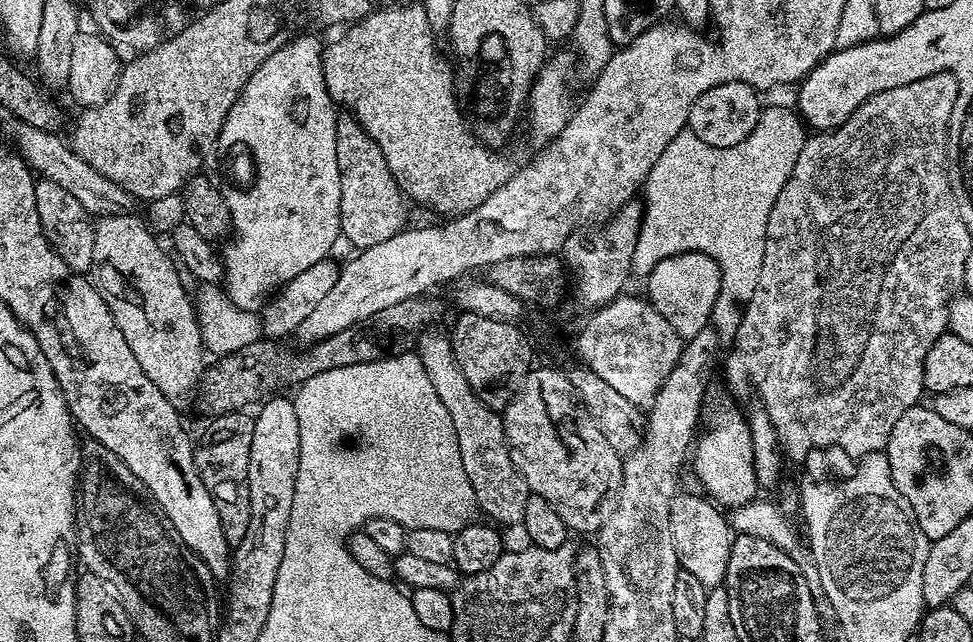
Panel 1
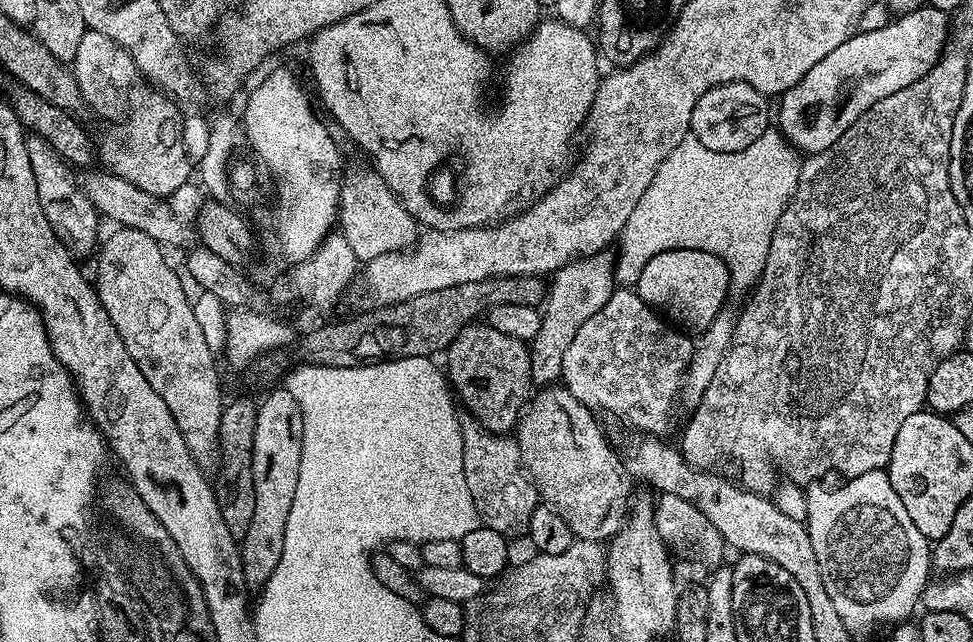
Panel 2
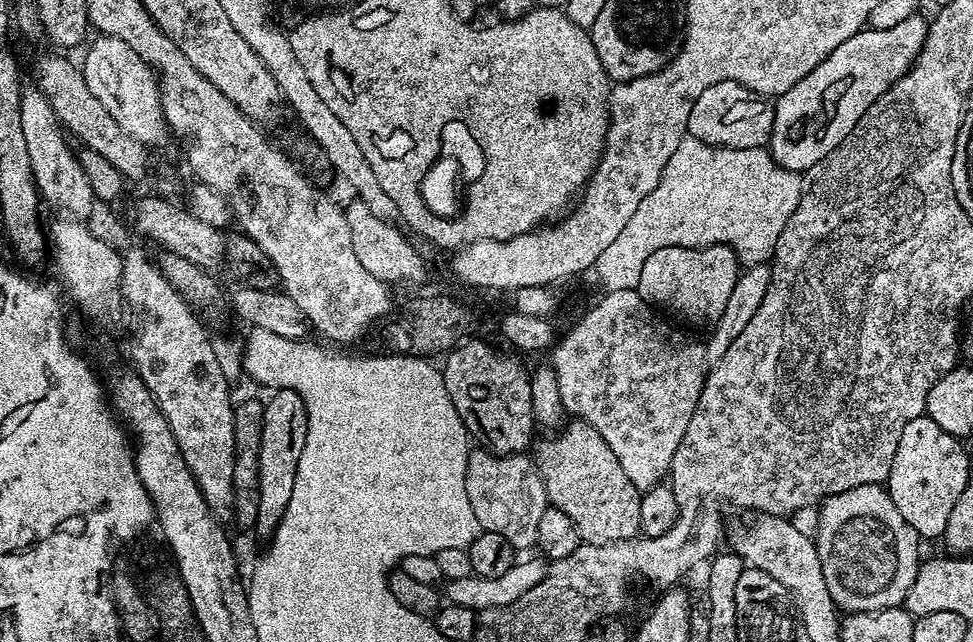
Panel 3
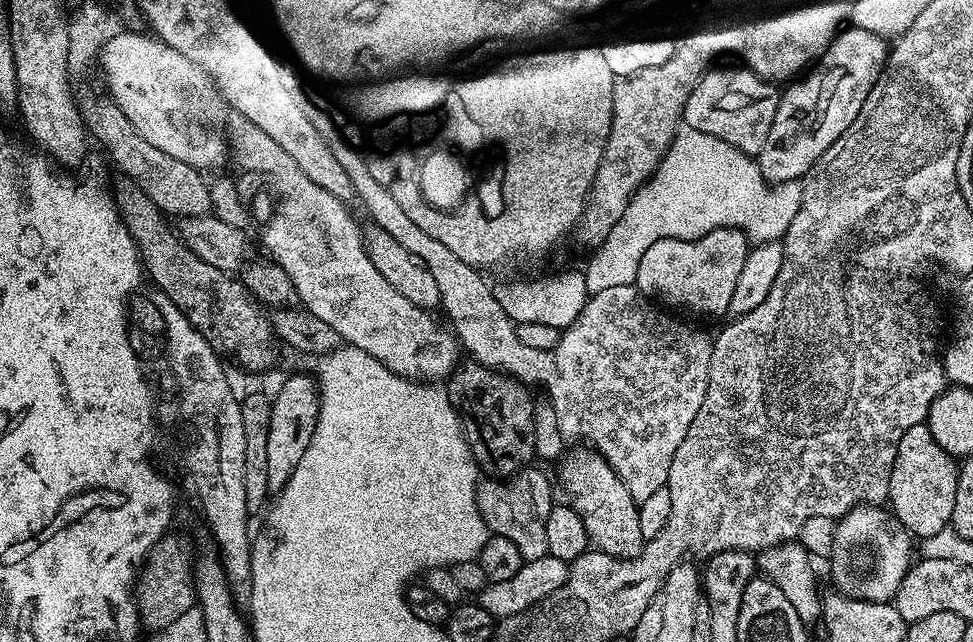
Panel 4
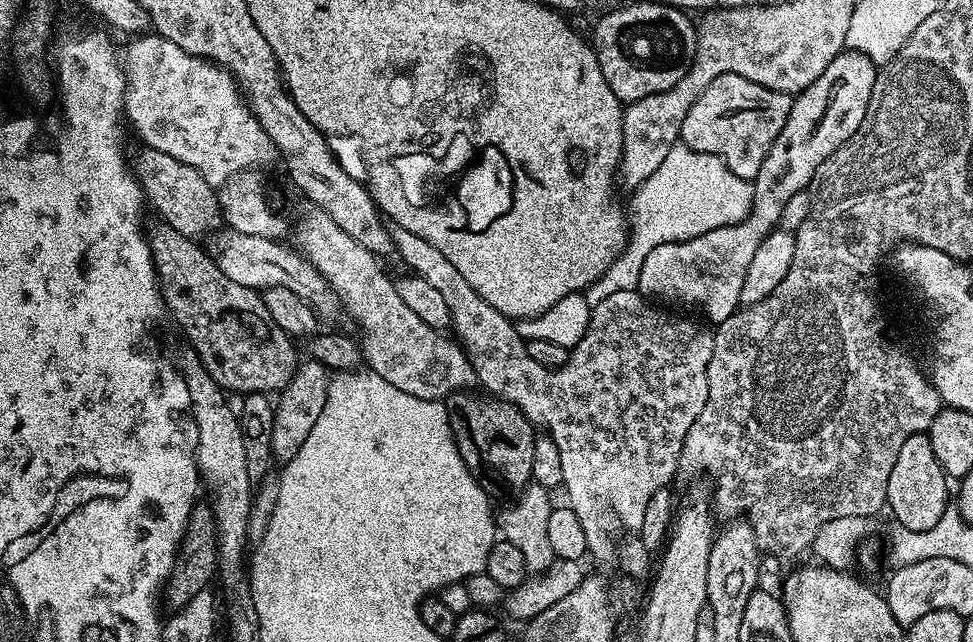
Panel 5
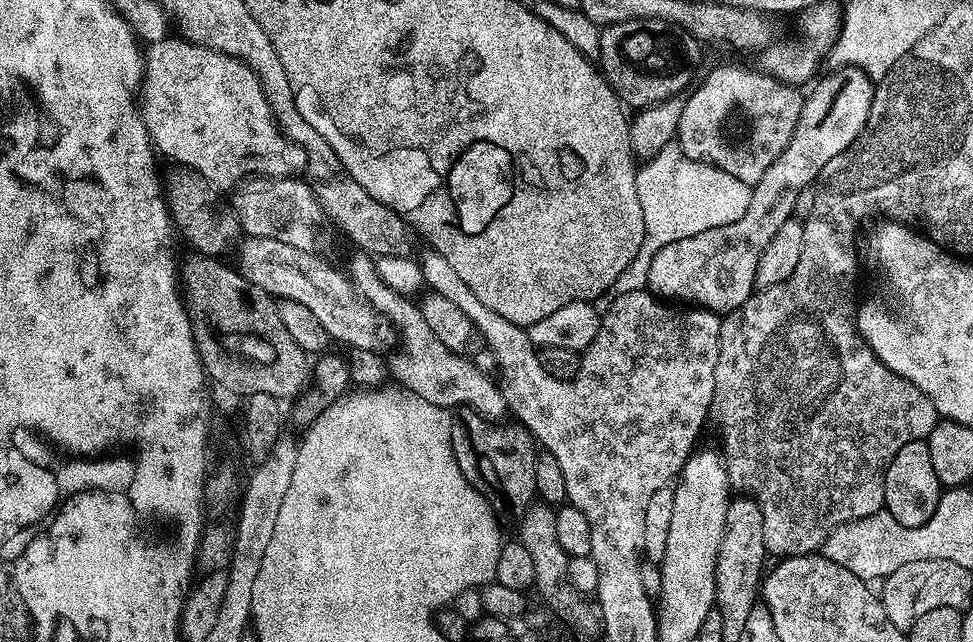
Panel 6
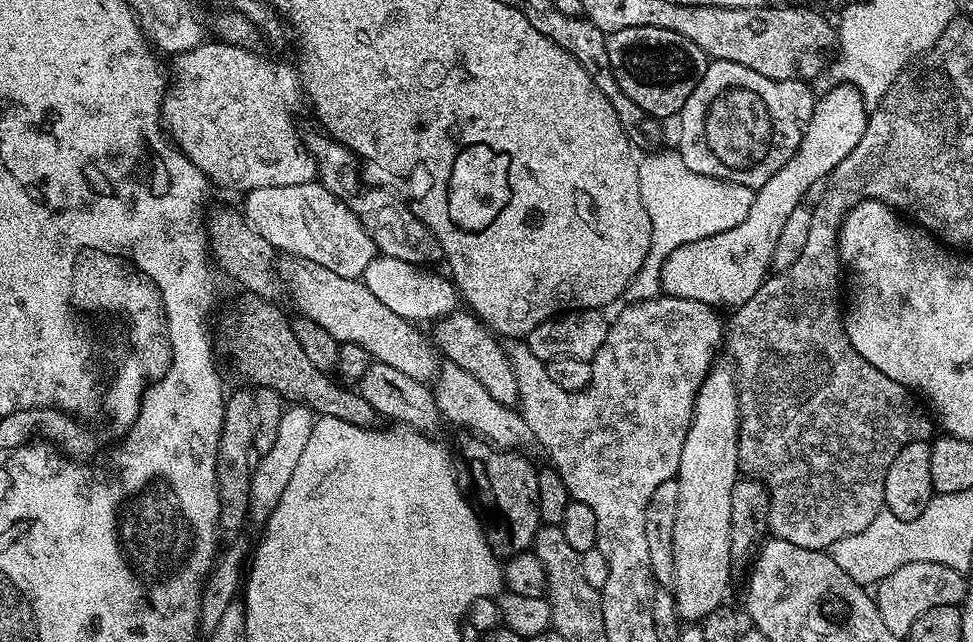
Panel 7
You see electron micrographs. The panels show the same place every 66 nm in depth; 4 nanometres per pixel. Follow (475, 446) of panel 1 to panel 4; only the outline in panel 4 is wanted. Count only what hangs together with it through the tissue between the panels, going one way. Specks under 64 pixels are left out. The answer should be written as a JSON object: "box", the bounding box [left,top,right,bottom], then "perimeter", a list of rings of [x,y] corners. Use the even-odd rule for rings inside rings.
{"box":[476,466,554,562],"perimeter":[[[533,466],[525,467],[507,482],[496,478],[484,478],[476,485],[476,505],[493,536],[510,538],[518,546],[525,562],[548,555],[546,546],[546,518],[550,514],[554,497],[552,484],[544,472]]]}

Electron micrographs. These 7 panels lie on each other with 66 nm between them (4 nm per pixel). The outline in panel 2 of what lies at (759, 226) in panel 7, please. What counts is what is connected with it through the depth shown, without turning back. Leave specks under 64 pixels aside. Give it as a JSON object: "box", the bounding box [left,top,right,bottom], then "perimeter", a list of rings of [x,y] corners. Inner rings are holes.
{"box":[634,6,950,330],"perimeter":[[[921,6],[913,12],[889,19],[881,29],[869,32],[860,30],[849,36],[842,46],[838,46],[838,50],[830,50],[830,54],[826,54],[818,66],[811,68],[795,86],[779,97],[779,131],[784,133],[793,148],[804,154],[821,152],[834,146],[834,142],[838,142],[838,138],[842,138],[842,134],[846,134],[846,130],[850,130],[850,126],[854,126],[854,122],[858,122],[858,118],[866,114],[874,102],[882,102],[882,98],[894,94],[899,88],[910,86],[910,82],[922,78],[922,74],[934,67],[950,40],[948,20],[949,13],[931,6]],[[679,248],[678,250],[666,250],[662,254],[654,254],[638,282],[634,285],[634,291],[651,308],[663,314],[673,325],[684,330],[696,328],[703,330],[718,318],[720,312],[725,311],[727,300],[730,300],[730,270],[722,258],[710,254],[706,250],[690,250]]]}

